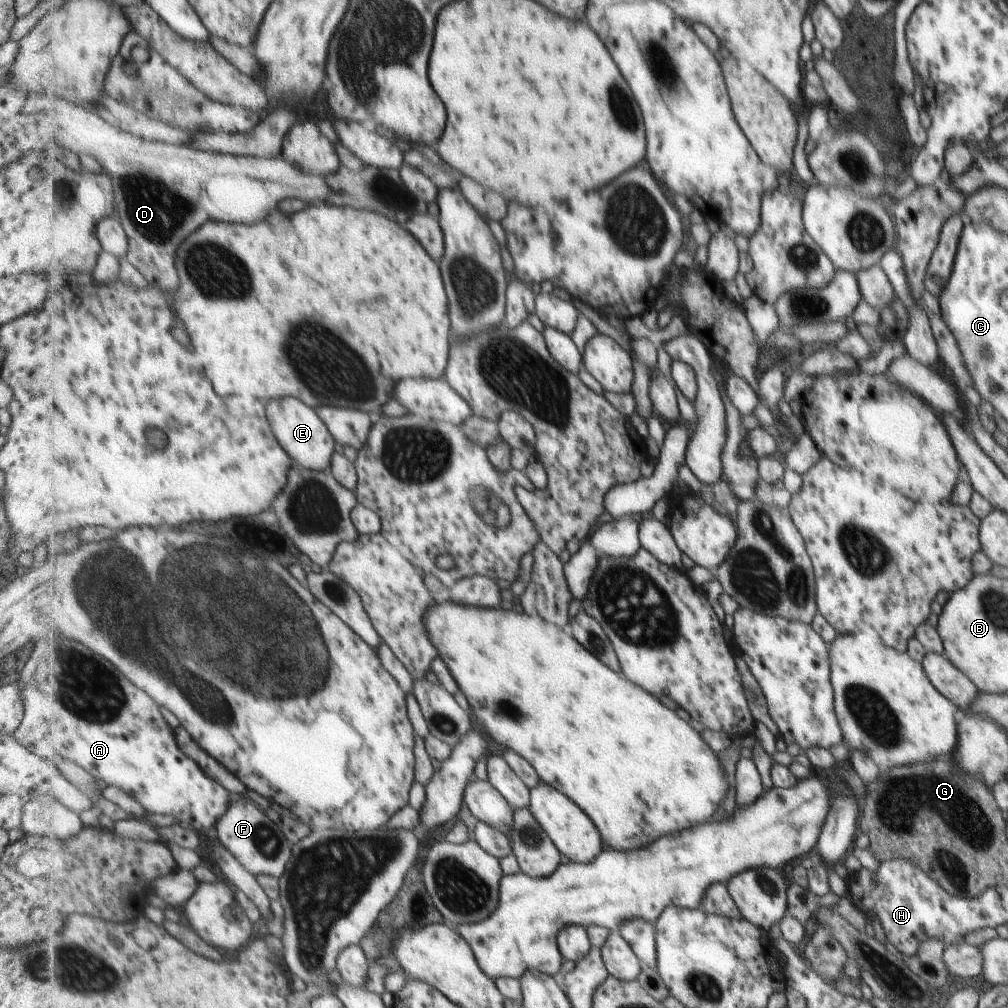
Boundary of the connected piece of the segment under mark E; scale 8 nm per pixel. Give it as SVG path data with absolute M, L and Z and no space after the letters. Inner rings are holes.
M297 398L273 399L267 404L271 426L281 446L290 454L296 466L310 471L329 471L335 452L335 439L326 422L307 403Z

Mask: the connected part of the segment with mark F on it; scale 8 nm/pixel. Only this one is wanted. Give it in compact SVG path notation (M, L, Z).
M246 794L237 795L230 802L229 808L215 827L220 841L256 876L263 873L280 878L286 872L293 856L292 842L266 811L255 806L255 802L251 802Z

